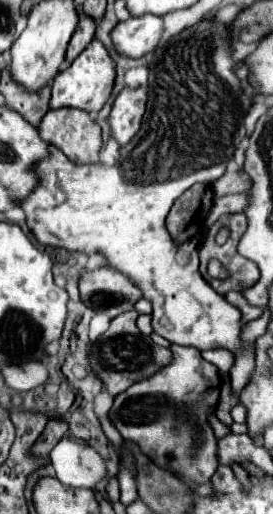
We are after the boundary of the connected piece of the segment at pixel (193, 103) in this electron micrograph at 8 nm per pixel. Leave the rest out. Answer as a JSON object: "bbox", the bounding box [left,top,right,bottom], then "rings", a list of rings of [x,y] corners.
{"bbox":[19,21,245,351],"rings":[[[201,21],[185,31],[181,31],[177,37],[169,39],[167,43],[161,43],[155,51],[155,59],[151,63],[151,75],[149,75],[149,101],[147,101],[147,111],[143,115],[143,125],[139,129],[139,135],[121,149],[121,157],[117,161],[117,165],[113,165],[111,169],[107,169],[105,165],[75,165],[71,163],[55,145],[49,145],[51,151],[47,153],[47,159],[43,159],[43,163],[39,163],[39,167],[35,167],[35,175],[39,175],[39,187],[35,187],[35,191],[31,193],[31,197],[23,199],[23,203],[19,205],[25,215],[27,215],[27,227],[31,229],[31,233],[37,237],[37,241],[41,245],[51,245],[51,247],[61,247],[67,251],[81,251],[81,253],[93,253],[99,251],[105,255],[105,259],[109,261],[111,267],[115,267],[117,271],[121,271],[123,275],[127,275],[135,285],[141,287],[143,295],[147,299],[153,301],[153,329],[157,335],[165,337],[169,343],[177,343],[177,345],[191,345],[197,347],[201,351],[205,349],[229,349],[229,351],[237,351],[241,347],[239,341],[239,333],[241,333],[241,313],[237,307],[233,307],[225,297],[221,297],[219,293],[215,293],[211,289],[211,285],[199,275],[199,257],[198,251],[202,240],[203,233],[199,233],[196,237],[191,238],[185,243],[177,243],[171,239],[171,235],[165,229],[165,217],[173,205],[173,201],[177,197],[181,197],[181,193],[185,193],[193,183],[213,183],[217,181],[227,167],[227,161],[233,159],[233,153],[237,149],[237,145],[241,143],[241,139],[245,137],[245,127],[243,127],[243,89],[241,89],[241,81],[237,79],[237,75],[233,75],[233,67],[235,61],[231,59],[231,49],[229,49],[229,39],[227,39],[227,27],[219,25],[215,21]]]}

